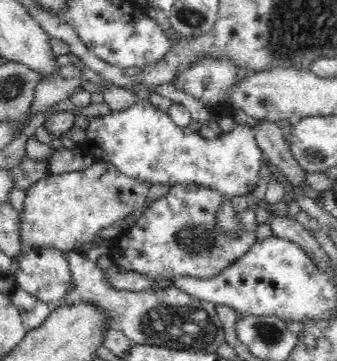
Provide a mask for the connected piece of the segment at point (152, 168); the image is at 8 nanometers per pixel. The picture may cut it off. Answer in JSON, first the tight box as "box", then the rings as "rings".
{"box":[78,98,263,199],"rings":[[[140,98],[137,104],[124,111],[112,111],[108,115],[90,119],[89,126],[85,130],[85,139],[78,144],[86,156],[92,156],[96,161],[108,161],[116,165],[116,168],[142,182],[151,184],[176,184],[196,183],[202,186],[222,192],[226,199],[235,196],[250,196],[258,182],[259,170],[263,160],[263,152],[258,146],[254,136],[252,125],[237,125],[234,130],[222,133],[215,139],[201,136],[199,131],[189,127],[180,127],[172,117],[159,109],[156,109],[150,99]]]}

